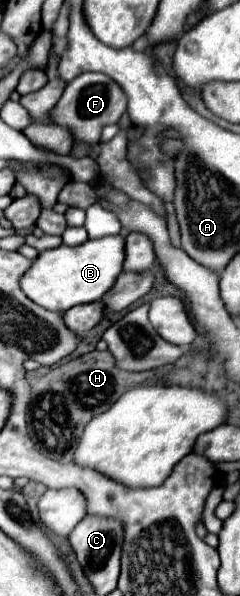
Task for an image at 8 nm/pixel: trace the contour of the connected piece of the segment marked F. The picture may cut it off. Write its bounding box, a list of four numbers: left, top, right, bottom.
[53,72,127,144]

